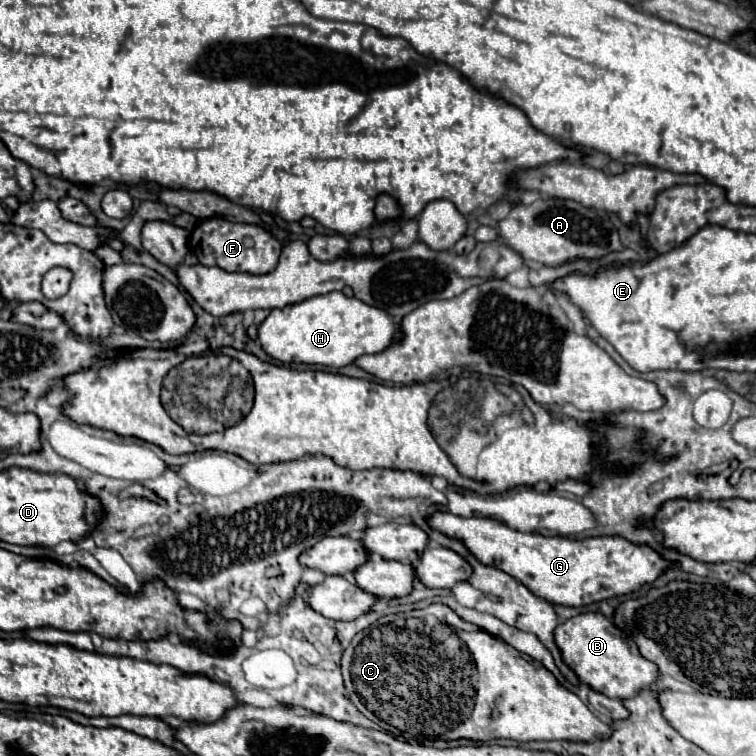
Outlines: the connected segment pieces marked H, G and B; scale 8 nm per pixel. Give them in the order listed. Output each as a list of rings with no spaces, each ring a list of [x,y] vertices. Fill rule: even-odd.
[[[341,291],[305,299],[297,305],[273,309],[259,325],[257,339],[267,355],[281,363],[307,363],[343,367],[353,359],[383,351],[393,339],[397,339],[397,325],[391,317],[355,297],[345,297]]]
[[[441,509],[433,511],[425,521],[439,533],[463,541],[483,565],[497,565],[497,569],[517,577],[517,581],[531,593],[537,593],[537,597],[557,605],[583,607],[593,601],[637,591],[641,585],[655,581],[659,573],[669,567],[669,563],[651,547],[633,545],[623,537],[543,537],[539,533],[521,533],[497,519],[459,517]]]
[[[601,613],[575,615],[559,623],[553,635],[563,661],[575,671],[579,683],[589,685],[597,693],[605,693],[607,697],[615,699],[627,699],[657,681],[657,667],[651,661],[643,659],[633,639],[619,631]]]

